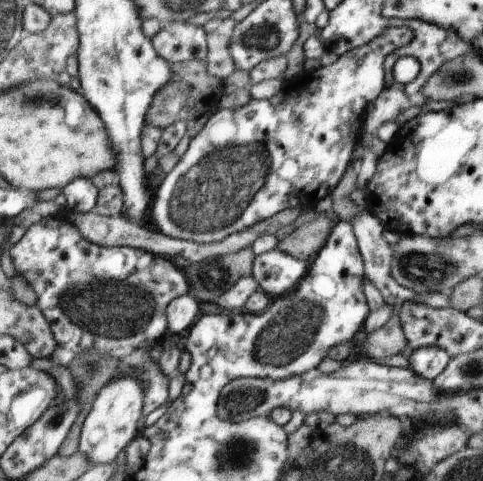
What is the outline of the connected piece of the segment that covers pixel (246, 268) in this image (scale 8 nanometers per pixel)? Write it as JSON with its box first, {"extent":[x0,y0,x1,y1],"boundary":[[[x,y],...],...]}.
{"extent":[186,247,255,303],"boundary":[[[248,247],[231,255],[191,263],[186,269],[190,286],[193,287],[190,295],[203,303],[216,303],[217,299],[232,289],[242,277],[253,273],[255,260],[255,254],[251,247]]]}

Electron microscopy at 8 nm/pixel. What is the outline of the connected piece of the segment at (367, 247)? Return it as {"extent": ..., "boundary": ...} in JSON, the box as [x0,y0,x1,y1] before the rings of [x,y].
{"extent":[351,210,450,308],"boundary":[[[365,210],[352,218],[351,225],[357,238],[360,254],[363,258],[365,280],[370,282],[370,284],[374,284],[374,288],[382,294],[386,303],[392,306],[398,306],[399,308],[402,304],[406,304],[406,302],[426,304],[426,306],[430,306],[430,308],[450,307],[450,296],[442,293],[426,294],[426,296],[420,296],[420,294],[418,294],[418,296],[415,296],[412,290],[400,286],[400,283],[392,276],[391,262],[393,250],[390,248],[390,244],[382,238],[385,223],[383,223],[379,217],[375,217],[368,210]]]}

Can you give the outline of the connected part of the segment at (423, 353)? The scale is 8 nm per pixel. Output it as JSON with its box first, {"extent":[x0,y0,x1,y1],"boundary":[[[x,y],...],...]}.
{"extent":[407,346,451,380],"boundary":[[[437,346],[409,350],[407,356],[410,368],[424,380],[434,380],[444,372],[446,365],[451,361],[451,356],[446,354],[446,350]]]}

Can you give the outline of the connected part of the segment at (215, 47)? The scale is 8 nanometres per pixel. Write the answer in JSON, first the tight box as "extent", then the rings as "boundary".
{"extent":[203,18,236,81],"boundary":[[[212,18],[203,26],[204,35],[208,39],[208,57],[206,58],[206,74],[224,81],[235,68],[230,56],[230,42],[236,28],[236,21],[230,19]]]}

